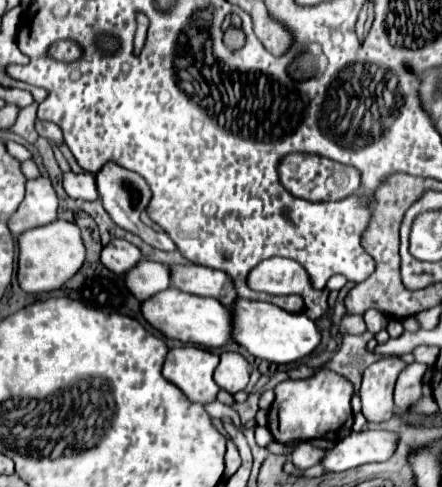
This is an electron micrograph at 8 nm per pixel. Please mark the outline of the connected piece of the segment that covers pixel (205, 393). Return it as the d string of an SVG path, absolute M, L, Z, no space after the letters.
M198 346L170 348L162 366L162 376L176 384L192 402L208 404L216 400L218 384L212 378L218 354Z

